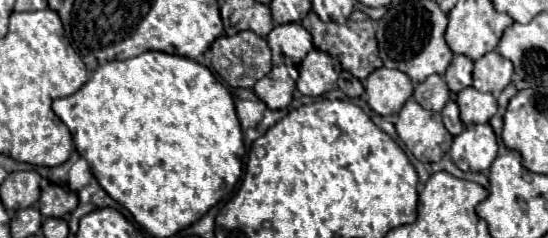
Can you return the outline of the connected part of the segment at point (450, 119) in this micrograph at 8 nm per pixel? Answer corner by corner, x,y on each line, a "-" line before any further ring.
449,101
441,113
443,113
443,123
445,123
447,131
451,135
459,135
463,131
463,123
459,119
459,107
457,107
457,103

